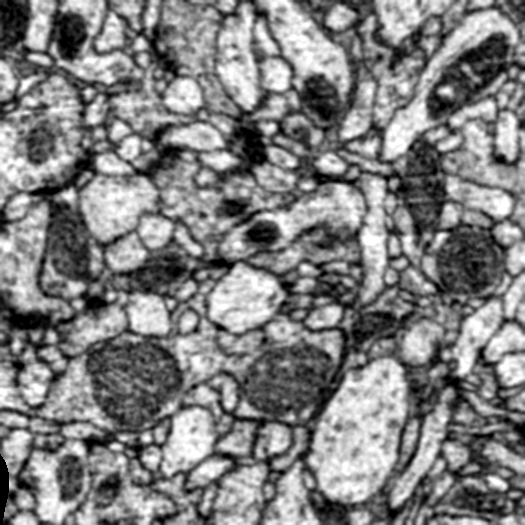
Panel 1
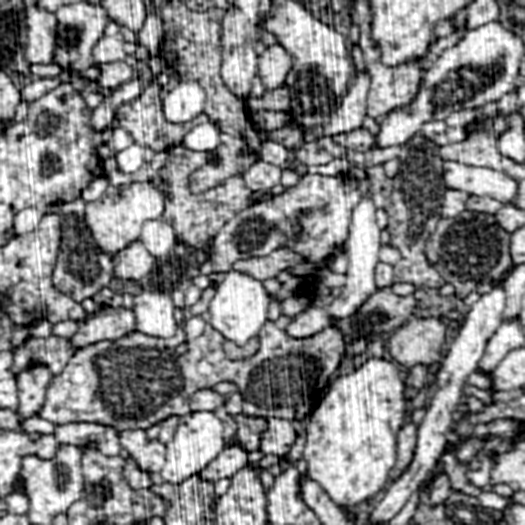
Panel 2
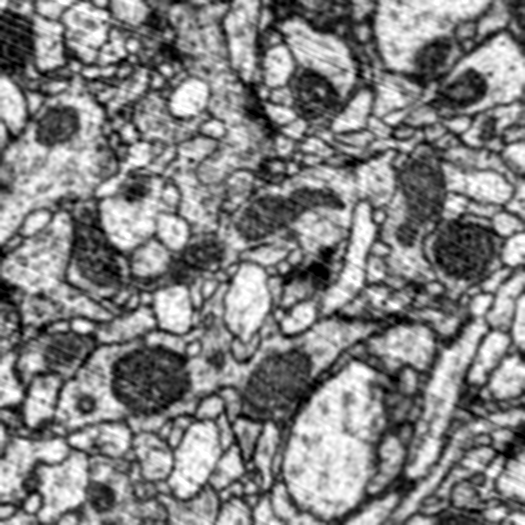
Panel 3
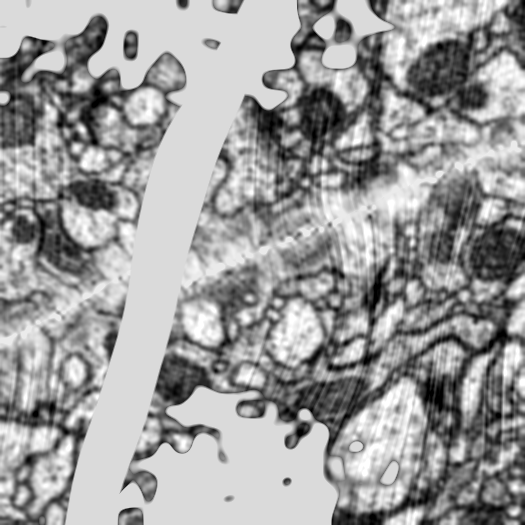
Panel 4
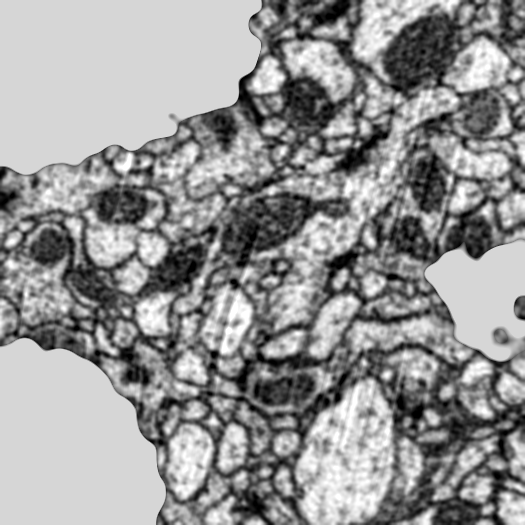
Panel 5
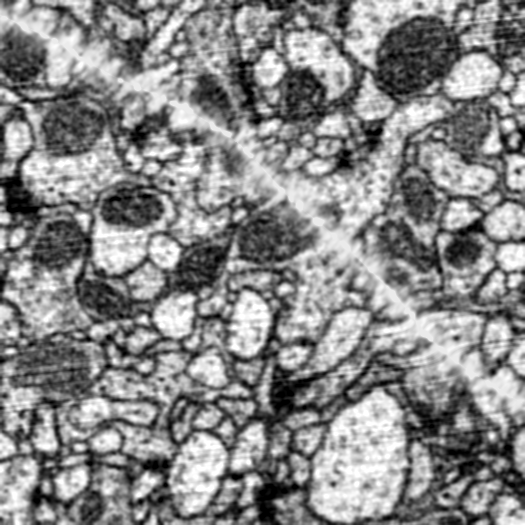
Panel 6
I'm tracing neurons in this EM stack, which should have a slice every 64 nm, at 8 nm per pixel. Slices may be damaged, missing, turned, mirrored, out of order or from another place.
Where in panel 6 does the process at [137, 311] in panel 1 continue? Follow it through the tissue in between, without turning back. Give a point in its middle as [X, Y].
[174, 317]

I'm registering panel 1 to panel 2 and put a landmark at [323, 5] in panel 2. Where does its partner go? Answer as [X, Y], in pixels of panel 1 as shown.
[327, 18]

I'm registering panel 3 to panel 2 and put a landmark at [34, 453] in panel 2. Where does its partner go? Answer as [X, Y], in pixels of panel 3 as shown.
[43, 453]

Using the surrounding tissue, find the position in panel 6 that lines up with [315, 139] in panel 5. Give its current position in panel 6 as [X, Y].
[310, 136]

